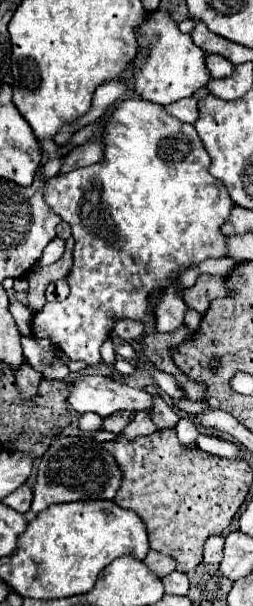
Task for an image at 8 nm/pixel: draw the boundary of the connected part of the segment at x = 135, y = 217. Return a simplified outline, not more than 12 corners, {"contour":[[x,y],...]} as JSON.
{"contour":[[112,109],[52,177],[70,295],[32,317],[86,365],[116,319],[226,255],[234,207],[194,125]]}

